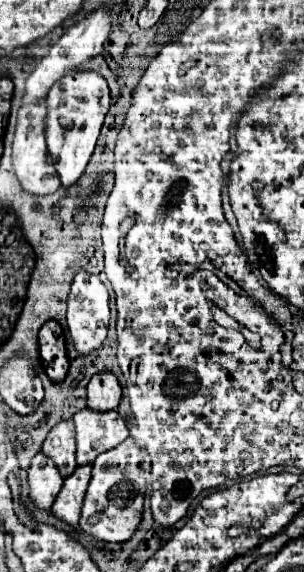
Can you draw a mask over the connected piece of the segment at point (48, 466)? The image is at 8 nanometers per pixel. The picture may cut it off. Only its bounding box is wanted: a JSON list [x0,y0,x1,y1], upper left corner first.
[28,452,64,510]

